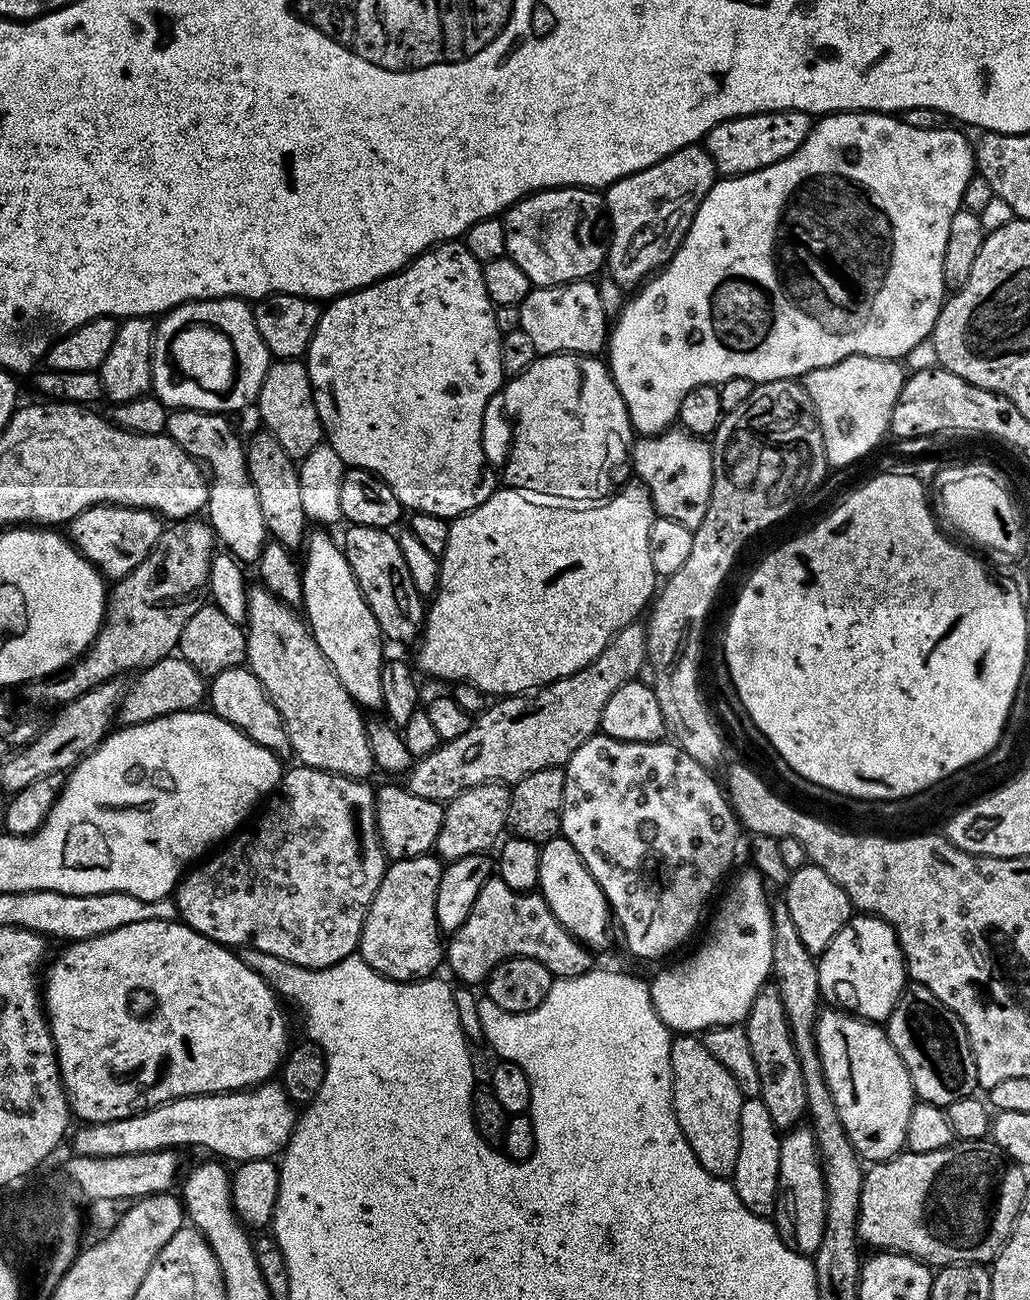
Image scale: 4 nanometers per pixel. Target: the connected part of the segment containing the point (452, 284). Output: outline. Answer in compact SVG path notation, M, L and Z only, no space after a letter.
M445 242L437 244L404 265L394 276L387 276L368 288L360 288L357 292L347 292L345 296L337 296L321 311L320 321L314 330L314 338L306 353L306 363L316 409L324 427L326 443L342 458L349 468L370 470L398 498L401 509L412 512L425 512L441 516L451 521L457 516L466 514L486 498L490 498L498 487L498 476L488 469L488 456L484 453L484 415L488 412L488 403L497 399L502 385L505 383L502 354L500 353L500 331L496 329L496 313L494 305L486 294L486 282L482 282L482 265L479 260L466 250L462 242Z

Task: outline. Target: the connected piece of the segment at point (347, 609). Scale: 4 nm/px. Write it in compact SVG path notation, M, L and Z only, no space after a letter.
M309 531L306 536L306 547L303 549L300 581L302 582L303 615L318 642L322 654L334 666L338 682L346 686L346 694L361 709L379 709L382 705L382 666L386 659L385 641L382 633L354 574L350 562L344 557L344 549L327 536L327 531Z

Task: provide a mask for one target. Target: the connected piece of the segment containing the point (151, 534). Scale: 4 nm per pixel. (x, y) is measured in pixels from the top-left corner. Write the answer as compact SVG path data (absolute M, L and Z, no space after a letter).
M95 504L82 510L82 514L66 525L66 535L72 546L95 566L101 577L112 582L130 574L134 566L154 550L164 530L165 525L157 513L146 508L124 508L120 504Z

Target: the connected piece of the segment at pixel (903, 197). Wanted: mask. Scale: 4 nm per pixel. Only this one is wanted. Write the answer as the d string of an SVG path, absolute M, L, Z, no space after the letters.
M833 112L821 115L813 123L806 142L802 142L800 149L794 154L790 154L790 158L786 158L774 166L766 166L762 170L751 172L745 176L729 176L717 179L716 183L712 185L711 190L706 194L702 206L698 206L698 214L694 214L694 222L690 226L686 238L680 243L679 250L676 251L671 260L659 272L655 273L635 293L637 296L621 310L620 317L617 320L615 317L614 323L611 325L610 335L606 341L606 363L611 371L613 382L618 386L618 390L626 402L628 417L632 420L633 429L641 437L651 437L657 433L664 432L679 417L682 398L686 398L686 394L690 394L690 390L694 390L698 386L706 386L707 384L719 386L725 384L730 378L750 378L753 382L802 378L810 370L834 366L838 362L845 360L848 356L877 356L883 360L899 361L918 342L931 337L932 327L935 326L940 308L944 305L946 299L946 289L944 287L944 279L942 278L942 254L946 254L946 238L950 238L950 222L954 222L954 214L961 211L964 195L966 194L966 186L975 172L976 154L973 141L971 139L968 141L962 133L955 132L951 126L935 128L934 130L914 130L914 126L906 126L903 118L897 118L892 114L882 112Z

